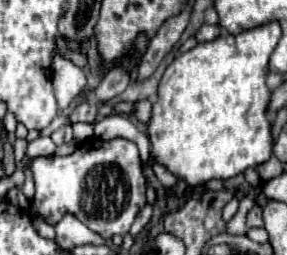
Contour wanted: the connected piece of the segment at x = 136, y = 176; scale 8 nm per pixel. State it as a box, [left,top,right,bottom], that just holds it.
[28,139,146,239]

